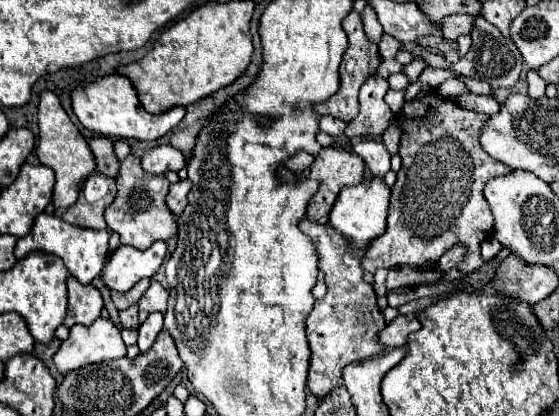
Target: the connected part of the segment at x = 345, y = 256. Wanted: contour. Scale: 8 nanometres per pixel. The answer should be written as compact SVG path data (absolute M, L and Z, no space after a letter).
M302 220L300 230L308 234L316 246L318 266L326 276L326 288L330 294L330 298L318 300L306 318L306 338L310 344L308 388L316 398L324 398L334 386L342 386L342 370L346 364L382 354L384 346L378 342L378 332L386 322L376 304L374 288L362 280L364 252L354 250L346 238L330 226Z

